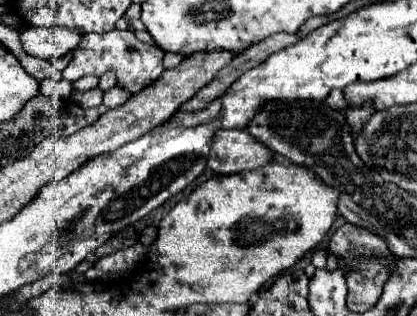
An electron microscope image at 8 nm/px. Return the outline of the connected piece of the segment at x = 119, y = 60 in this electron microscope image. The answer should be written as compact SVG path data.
M112 29L102 35L88 33L80 41L80 45L74 49L74 59L64 69L64 79L78 81L84 75L102 75L104 71L112 69L112 71L116 71L116 81L120 87L126 87L130 93L140 93L154 79L158 79L160 73L164 71L162 57L164 57L164 51L158 45L138 41L130 29L126 29L126 31Z

